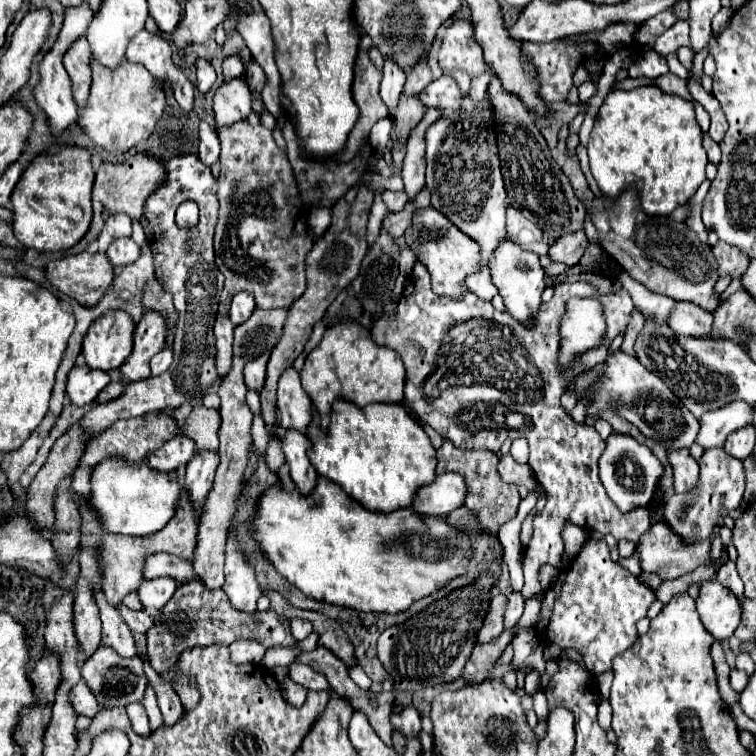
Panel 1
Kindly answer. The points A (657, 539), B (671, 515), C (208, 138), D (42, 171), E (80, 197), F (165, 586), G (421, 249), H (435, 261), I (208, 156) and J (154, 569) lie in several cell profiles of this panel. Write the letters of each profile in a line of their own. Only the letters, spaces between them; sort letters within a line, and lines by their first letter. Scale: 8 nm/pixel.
A
B
C I
D E
F
G H
J

